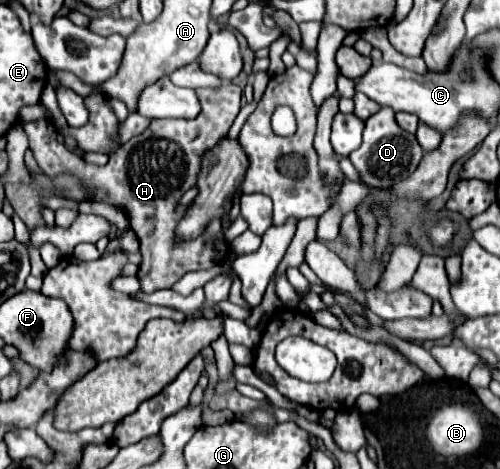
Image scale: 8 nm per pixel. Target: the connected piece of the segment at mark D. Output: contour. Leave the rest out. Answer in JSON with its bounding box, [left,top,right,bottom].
[350,107,424,187]

